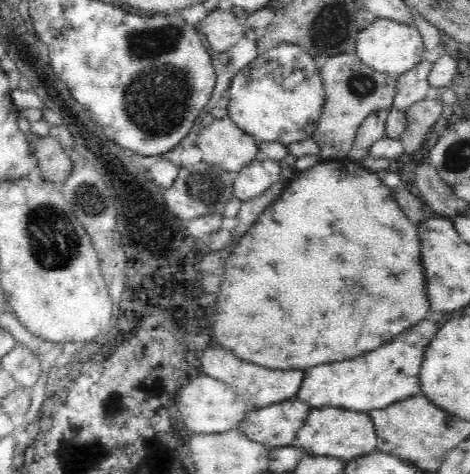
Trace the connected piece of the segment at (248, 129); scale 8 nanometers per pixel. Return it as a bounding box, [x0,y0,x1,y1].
[227,43,323,145]

